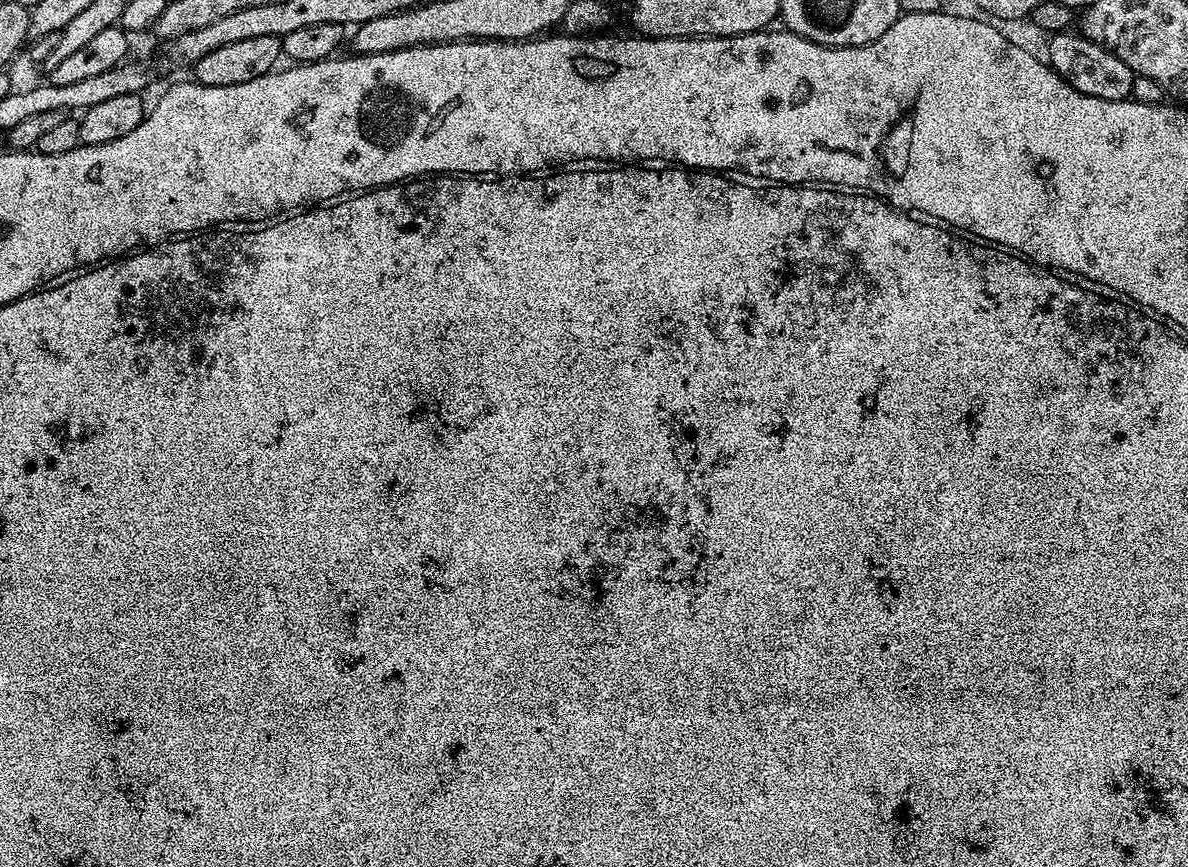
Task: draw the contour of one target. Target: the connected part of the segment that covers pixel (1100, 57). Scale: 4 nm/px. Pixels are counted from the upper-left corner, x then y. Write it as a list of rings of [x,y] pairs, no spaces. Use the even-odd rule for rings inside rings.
[[[1065,30],[1055,33],[1048,44],[1048,56],[1046,63],[1050,65],[1058,75],[1074,90],[1086,94],[1090,98],[1102,98],[1103,100],[1126,100],[1132,95],[1132,80],[1134,73],[1122,58],[1118,58],[1105,48],[1103,44],[1096,44],[1088,40],[1076,30]]]

